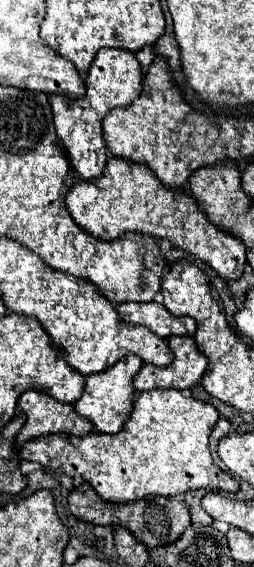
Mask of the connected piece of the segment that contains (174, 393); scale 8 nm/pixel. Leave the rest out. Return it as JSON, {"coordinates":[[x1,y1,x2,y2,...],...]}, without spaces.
{"coordinates":[[150,390,142,392,134,400,132,414,124,428,118,434,86,434,86,436,66,436,66,434,54,434,48,438,30,440,20,448,22,460,40,462,44,468,62,470,70,478,82,476,84,482,88,482,96,494,106,502,134,502,142,500,146,496,178,496,190,490,208,488,218,492,238,492,238,482,224,470,216,468,212,462,210,450,208,450,208,438,218,422,218,412,212,404,200,402,192,396,184,396,180,390]]}

